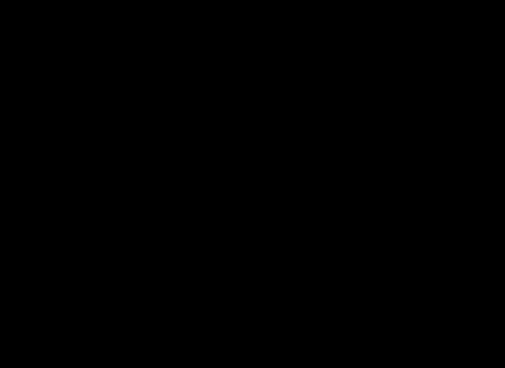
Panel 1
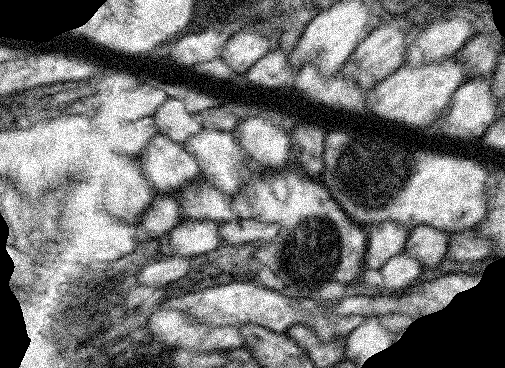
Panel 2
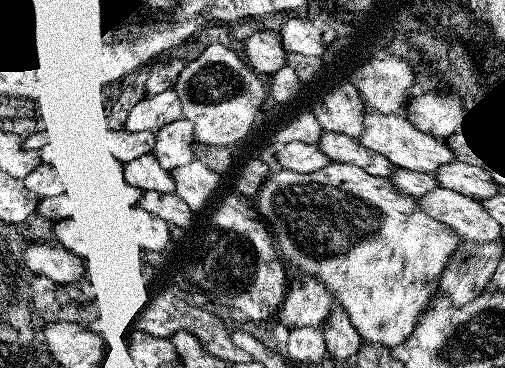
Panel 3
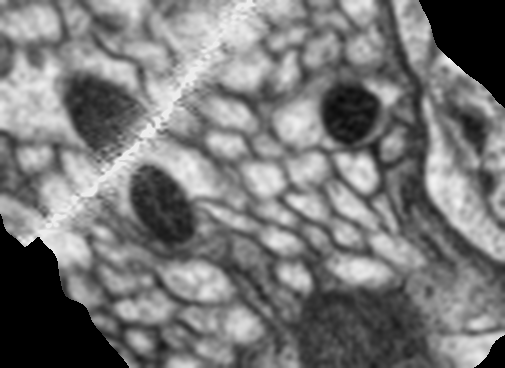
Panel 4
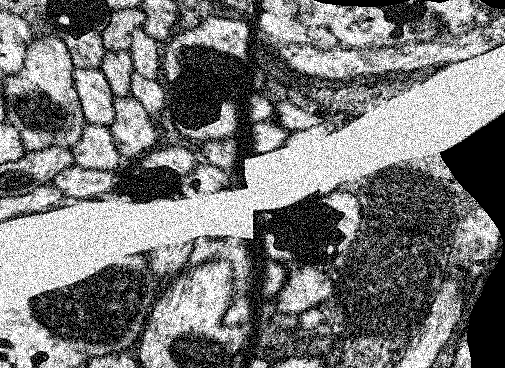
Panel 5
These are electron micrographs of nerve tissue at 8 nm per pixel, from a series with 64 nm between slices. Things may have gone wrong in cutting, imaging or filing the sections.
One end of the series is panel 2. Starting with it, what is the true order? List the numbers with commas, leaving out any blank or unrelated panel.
2, 3, 4, 5

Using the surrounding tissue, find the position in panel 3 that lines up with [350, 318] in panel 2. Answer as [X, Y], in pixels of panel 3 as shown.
[237, 352]

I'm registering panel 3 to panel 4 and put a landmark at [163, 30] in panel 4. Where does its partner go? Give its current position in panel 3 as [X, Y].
[354, 121]

